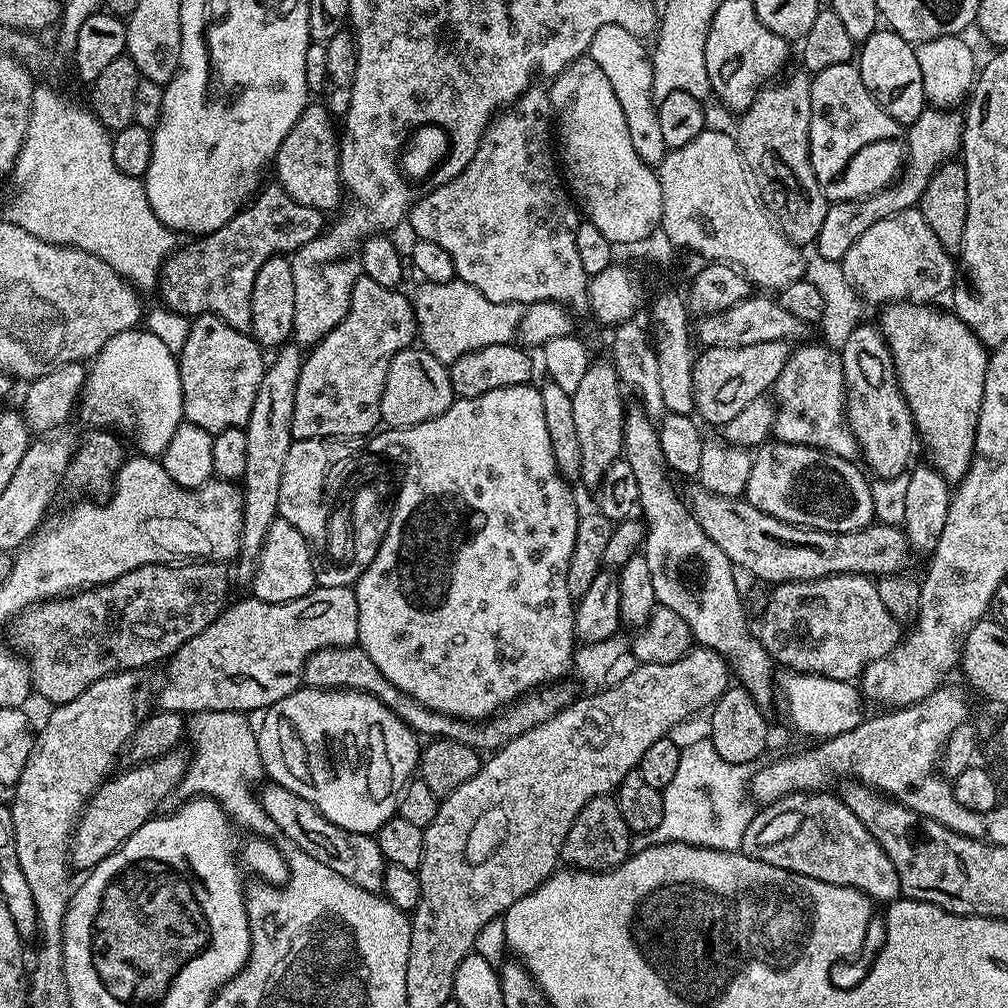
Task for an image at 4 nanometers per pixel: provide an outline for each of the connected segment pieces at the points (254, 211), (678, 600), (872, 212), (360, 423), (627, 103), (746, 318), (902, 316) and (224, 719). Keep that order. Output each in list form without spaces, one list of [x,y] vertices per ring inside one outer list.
[[[261,187],[247,206],[226,226],[201,235],[193,244],[177,247],[160,270],[158,293],[165,305],[189,318],[209,314],[225,320],[234,330],[251,333],[250,294],[262,262],[271,256],[288,254],[294,246],[310,242],[325,231],[325,213],[304,206],[284,188]]]
[[[639,406],[629,407],[624,414],[622,459],[628,463],[630,470],[634,470],[634,478],[638,481],[638,512],[647,528],[642,555],[646,558],[646,566],[650,566],[650,579],[654,581],[657,605],[674,610],[674,614],[680,615],[682,622],[690,626],[693,641],[697,645],[712,648],[723,656],[728,661],[735,679],[736,676],[740,679],[737,681],[748,689],[756,703],[768,706],[772,700],[772,690],[774,694],[774,661],[768,655],[768,651],[760,645],[753,629],[752,632],[748,629],[748,620],[744,617],[744,604],[740,601],[740,588],[736,585],[737,573],[734,571],[734,565],[726,558],[726,554],[722,554],[722,550],[718,550],[718,546],[714,546],[714,542],[710,542],[709,535],[706,534],[706,530],[702,530],[702,526],[698,526],[692,509],[682,499],[681,493],[680,496],[676,493],[671,480],[673,477],[662,454],[662,442],[657,425],[653,417]]]
[[[925,107],[924,113],[907,129],[906,159],[898,179],[889,184],[888,187],[883,188],[881,192],[875,192],[875,194],[868,196],[864,200],[838,200],[829,203],[826,210],[826,218],[822,218],[822,230],[818,230],[814,241],[814,249],[816,248],[817,254],[824,260],[843,261],[846,250],[850,250],[850,246],[854,246],[854,242],[858,242],[858,238],[862,238],[862,234],[866,234],[866,230],[870,230],[870,226],[874,226],[874,222],[882,222],[882,218],[890,218],[902,210],[917,207],[933,174],[943,164],[957,159],[958,153],[962,148],[963,138],[964,118],[959,111],[945,110],[943,107]]]
[[[363,274],[354,282],[348,313],[342,322],[311,345],[312,353],[304,356],[298,390],[294,390],[293,440],[321,440],[327,436],[368,438],[377,431],[386,370],[394,354],[409,347],[418,336],[411,299],[402,293],[378,286],[374,278]]]
[[[617,24],[602,26],[594,34],[587,55],[592,57],[598,66],[602,66],[602,74],[610,81],[614,95],[622,106],[622,114],[626,114],[626,130],[630,130],[630,146],[638,150],[640,157],[650,165],[658,166],[670,149],[666,146],[662,129],[656,113],[657,99],[652,94],[654,86],[654,70],[650,48],[641,37],[630,34],[630,30],[622,30]]]
[[[750,294],[742,302],[730,306],[721,312],[715,312],[703,317],[700,325],[695,325],[694,336],[701,340],[704,348],[737,348],[738,346],[752,346],[754,342],[800,342],[810,332],[809,325],[804,324],[802,318],[782,310],[779,299],[772,300],[768,294]]]
[[[898,302],[897,304],[885,304],[879,309],[880,321],[878,327],[880,333],[884,335],[884,340],[888,344],[888,349],[892,351],[894,358],[894,366],[896,367],[896,377],[900,383],[902,394],[906,398],[906,402],[912,411],[912,420],[916,424],[916,434],[922,448],[928,451],[931,467],[936,471],[941,472],[944,479],[948,481],[949,485],[955,486],[959,484],[961,478],[968,473],[968,467],[974,455],[974,442],[976,441],[976,431],[978,430],[978,414],[982,410],[982,394],[986,386],[986,370],[988,369],[988,358],[990,355],[989,349],[985,348],[980,339],[966,326],[966,322],[962,322],[956,317],[955,311],[947,310],[943,312],[942,309],[936,308],[940,306],[933,306],[932,304],[911,304],[910,302]]]
[[[197,712],[187,721],[186,736],[192,739],[193,748],[190,748],[188,769],[178,787],[179,794],[184,798],[207,798],[215,800],[229,820],[237,829],[249,828],[252,834],[260,838],[273,835],[272,820],[266,814],[261,797],[252,793],[252,780],[265,775],[264,763],[258,750],[256,741],[257,729],[248,725],[249,717],[242,712]]]

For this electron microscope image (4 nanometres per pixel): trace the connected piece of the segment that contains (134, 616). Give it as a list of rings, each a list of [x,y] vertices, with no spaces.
[[[168,562],[158,564],[144,564],[141,568],[130,570],[126,574],[122,574],[120,578],[114,578],[108,584],[100,584],[97,588],[85,588],[83,592],[73,592],[71,596],[58,596],[55,600],[43,600],[41,604],[30,606],[25,612],[19,612],[12,621],[7,625],[8,631],[7,643],[11,645],[15,651],[27,660],[30,666],[30,674],[32,675],[32,686],[35,695],[41,696],[44,700],[49,700],[49,705],[68,704],[74,698],[78,698],[78,694],[82,694],[82,690],[86,690],[94,682],[98,682],[98,678],[106,678],[115,672],[124,672],[127,668],[135,668],[144,670],[147,664],[156,664],[159,660],[167,661],[181,646],[190,638],[194,638],[202,630],[206,630],[208,625],[224,611],[228,596],[228,580],[230,584],[230,572],[228,572],[223,563],[220,562],[180,562],[177,568],[171,568],[173,565]]]

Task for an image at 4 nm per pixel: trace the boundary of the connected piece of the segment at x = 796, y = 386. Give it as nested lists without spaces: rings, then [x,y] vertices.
[[[801,343],[789,351],[786,366],[782,366],[782,372],[778,374],[774,385],[776,417],[773,420],[771,435],[787,444],[810,446],[843,460],[859,461],[860,447],[848,425],[848,415],[844,412],[844,371],[840,353],[835,347],[832,349],[824,344],[808,343]]]

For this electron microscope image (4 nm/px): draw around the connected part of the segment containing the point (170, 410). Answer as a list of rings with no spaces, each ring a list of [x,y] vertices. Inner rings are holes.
[[[137,326],[128,331],[120,331],[106,342],[91,361],[85,375],[84,389],[78,398],[78,416],[79,412],[81,420],[88,423],[88,426],[113,430],[126,438],[130,436],[141,455],[153,458],[163,455],[170,438],[184,420],[181,374],[176,354],[146,328]]]

